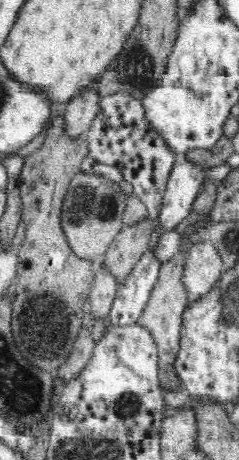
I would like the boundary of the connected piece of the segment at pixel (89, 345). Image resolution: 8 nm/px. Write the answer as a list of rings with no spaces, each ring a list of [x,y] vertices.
[[[87,328],[81,329],[78,340],[75,343],[76,346],[72,353],[70,353],[70,356],[55,372],[58,378],[64,383],[82,374],[82,371],[88,366],[90,359],[93,357],[96,347]]]

